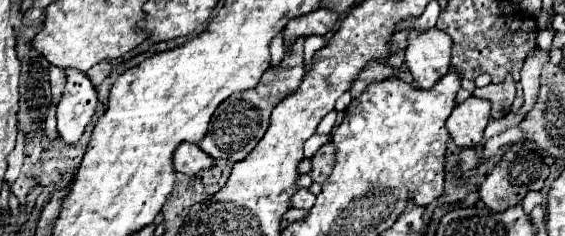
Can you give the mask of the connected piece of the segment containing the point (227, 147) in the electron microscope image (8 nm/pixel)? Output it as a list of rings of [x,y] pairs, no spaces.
[[[300,38],[292,46],[292,50],[284,56],[284,62],[280,66],[264,72],[256,88],[234,94],[226,102],[222,102],[220,108],[216,108],[216,114],[212,116],[212,122],[210,122],[210,130],[206,138],[198,144],[204,152],[208,152],[216,160],[234,162],[234,160],[242,160],[252,148],[256,148],[256,142],[260,142],[260,138],[264,136],[268,128],[270,114],[276,108],[276,104],[282,102],[294,90],[298,90],[302,82],[302,44],[304,44],[304,38]]]

